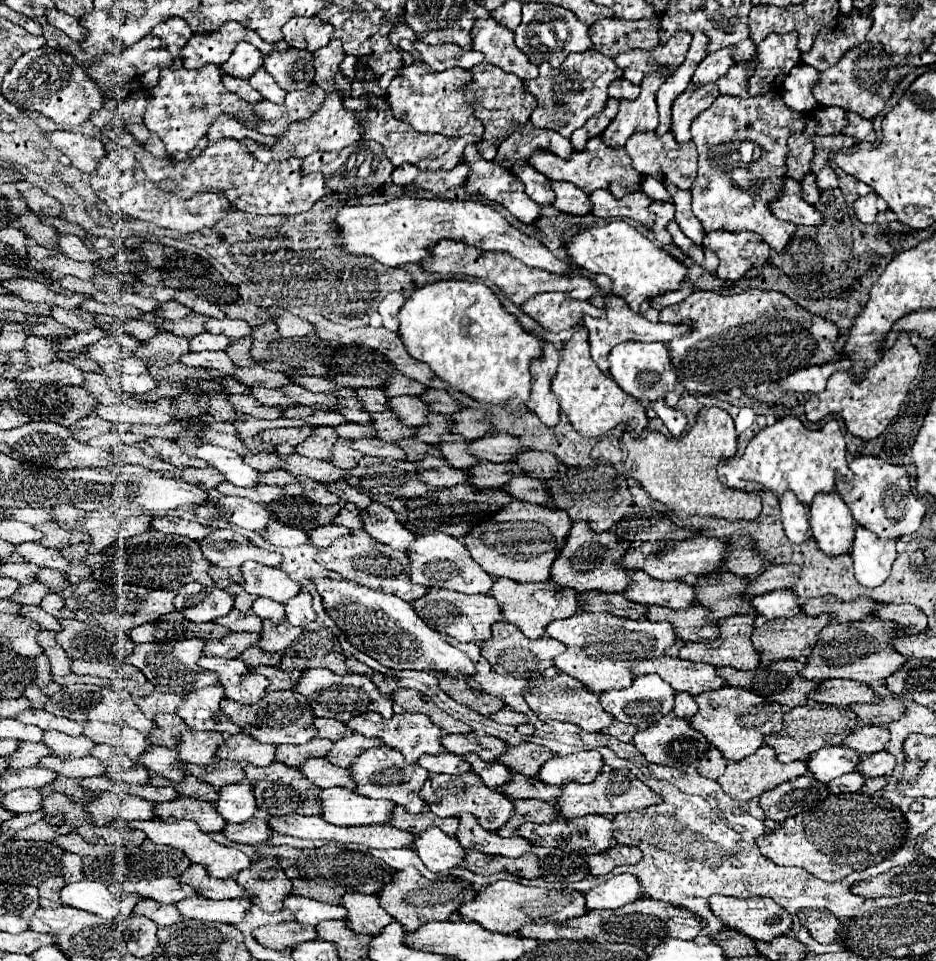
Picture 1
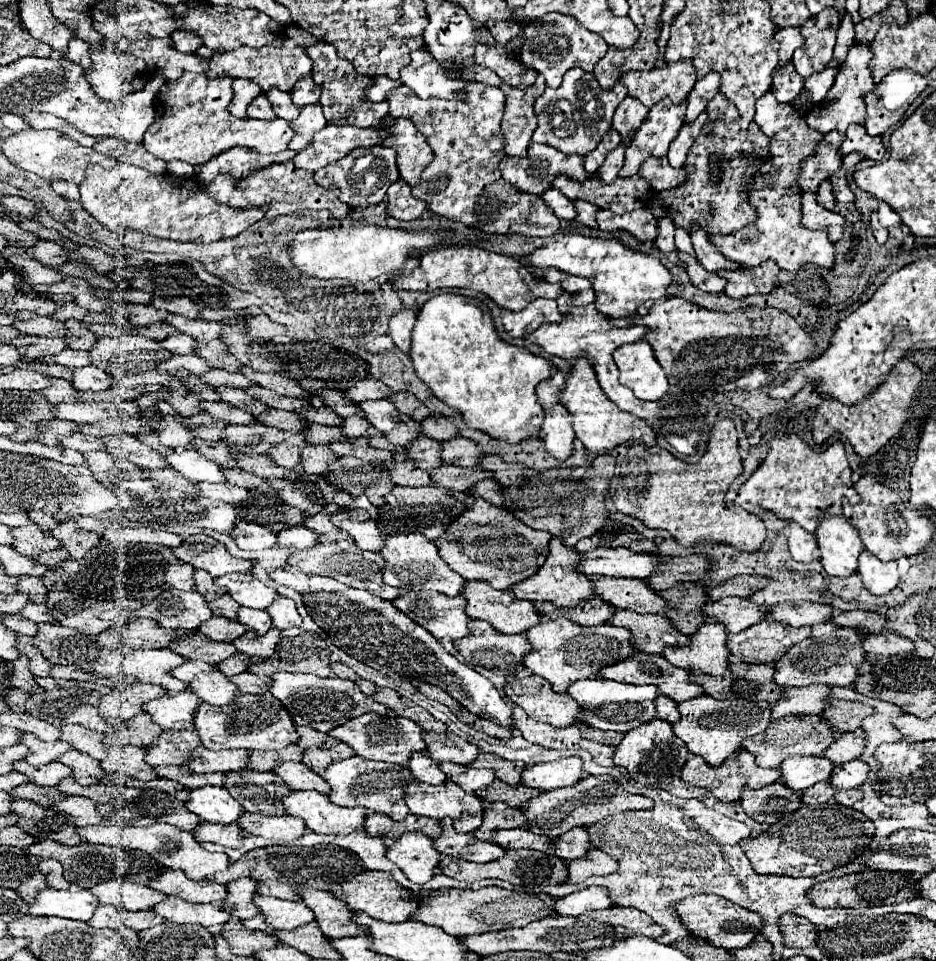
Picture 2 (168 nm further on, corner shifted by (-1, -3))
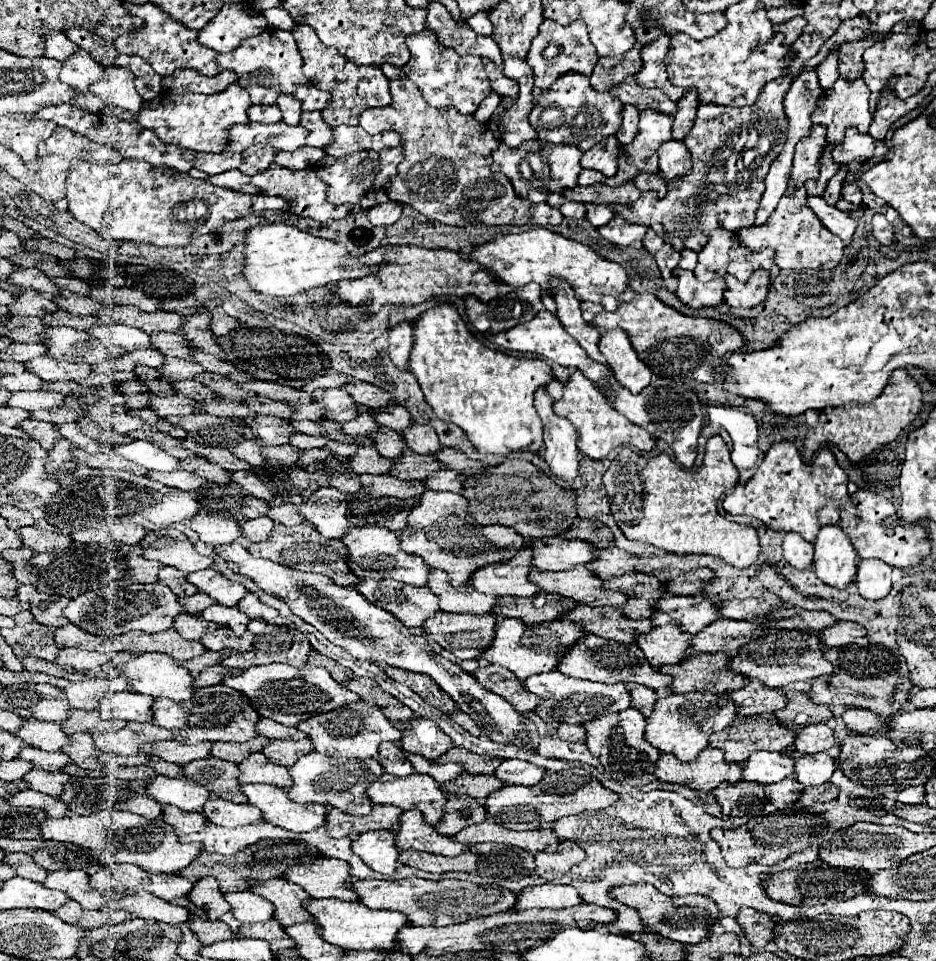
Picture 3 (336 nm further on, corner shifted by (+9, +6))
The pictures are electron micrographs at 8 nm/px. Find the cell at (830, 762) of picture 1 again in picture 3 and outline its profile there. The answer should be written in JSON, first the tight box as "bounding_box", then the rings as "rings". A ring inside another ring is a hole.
{"bounding_box":[743,752,795,784],"rings":[[[753,752],[743,768],[743,778],[759,784],[781,782],[795,772],[795,758],[785,752]]]}

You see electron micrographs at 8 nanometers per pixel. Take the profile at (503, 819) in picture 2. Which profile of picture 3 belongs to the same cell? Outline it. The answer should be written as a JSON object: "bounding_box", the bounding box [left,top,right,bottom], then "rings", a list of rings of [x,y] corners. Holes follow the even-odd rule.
{"bounding_box":[437,796,489,836],"rings":[[[449,796],[447,816],[443,816],[443,824],[437,824],[437,832],[445,836],[455,836],[463,828],[471,824],[485,822],[489,814],[483,808],[483,802],[471,796]]]}

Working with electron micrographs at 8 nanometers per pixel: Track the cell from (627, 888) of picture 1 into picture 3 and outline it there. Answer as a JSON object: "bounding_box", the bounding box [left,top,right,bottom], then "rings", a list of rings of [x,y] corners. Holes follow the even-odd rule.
{"bounding_box":[515,882,583,910],"rings":[[[545,882],[545,884],[533,886],[533,888],[525,888],[519,894],[519,904],[515,904],[515,910],[525,910],[525,908],[567,908],[567,906],[577,906],[581,902],[583,902],[583,898],[579,896],[579,892],[575,888]]]}

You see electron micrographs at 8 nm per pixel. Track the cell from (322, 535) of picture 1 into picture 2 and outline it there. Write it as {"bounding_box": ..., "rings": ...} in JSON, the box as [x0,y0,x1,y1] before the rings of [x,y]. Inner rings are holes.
{"bounding_box":[277,525,317,549],"rings":[[[295,525],[295,527],[285,527],[277,533],[277,545],[285,547],[285,549],[305,549],[311,547],[313,541],[317,539],[315,531],[309,531],[303,525]]]}

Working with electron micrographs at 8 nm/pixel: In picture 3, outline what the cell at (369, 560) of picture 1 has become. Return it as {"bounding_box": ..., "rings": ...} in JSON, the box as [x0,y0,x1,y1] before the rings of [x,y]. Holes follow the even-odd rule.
{"bounding_box":[249,522,361,586],"rings":[[[303,522],[299,526],[283,526],[277,524],[271,538],[267,542],[255,542],[249,552],[255,558],[265,558],[283,566],[291,566],[291,568],[299,568],[303,572],[319,572],[325,574],[329,578],[333,578],[337,584],[341,586],[357,586],[361,582],[361,578],[357,578],[351,570],[349,570],[349,562],[347,562],[347,546],[341,540],[335,538],[325,538],[321,536],[309,522]]]}

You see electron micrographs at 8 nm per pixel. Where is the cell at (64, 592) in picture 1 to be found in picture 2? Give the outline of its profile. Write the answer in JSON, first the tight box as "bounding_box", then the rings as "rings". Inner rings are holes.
{"bounding_box":[17,577,47,603],"rings":[[[19,577],[17,591],[25,593],[31,603],[45,603],[47,589],[43,585],[43,579],[39,579],[39,577]]]}

